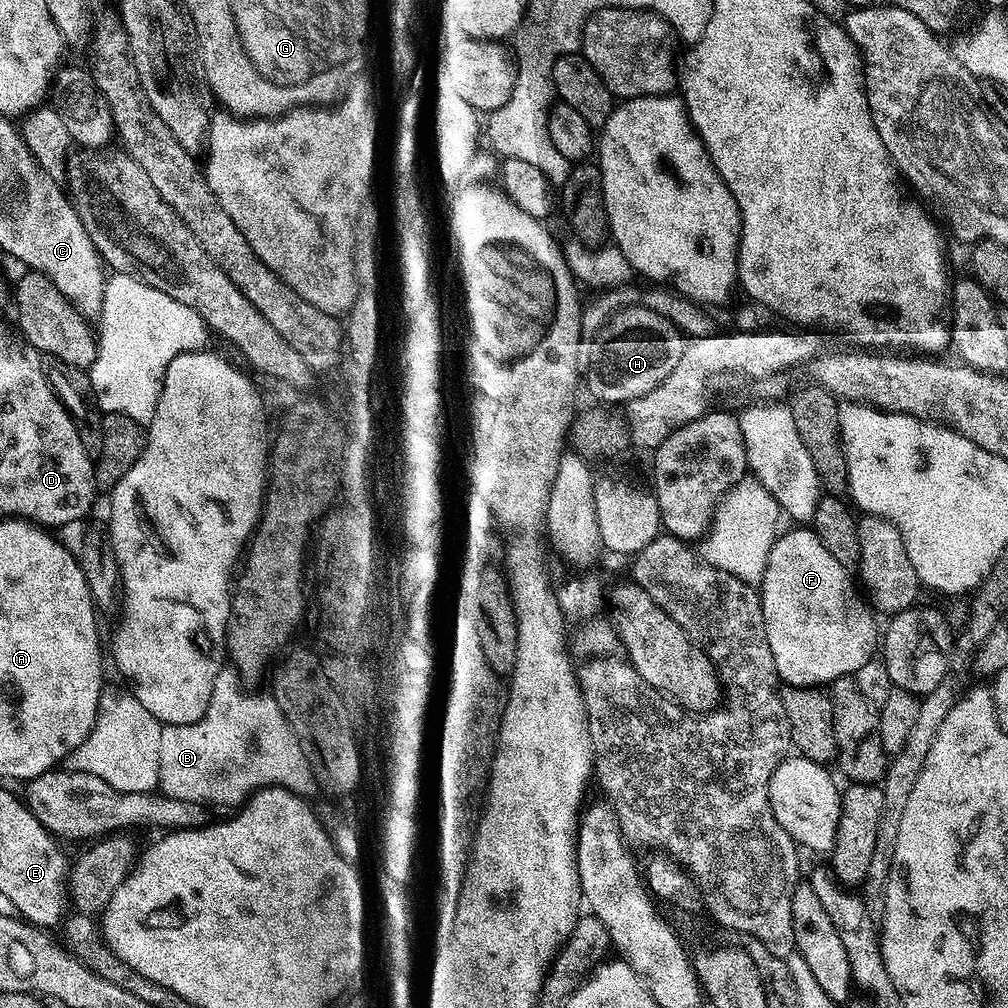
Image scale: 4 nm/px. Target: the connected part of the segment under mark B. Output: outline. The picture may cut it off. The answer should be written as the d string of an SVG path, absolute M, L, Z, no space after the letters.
M213 683L204 705L204 715L193 724L166 724L160 729L157 738L156 755L156 782L159 791L170 798L182 798L186 802L198 802L205 806L211 804L245 803L253 792L267 788L274 784L269 771L269 763L258 763L255 755L250 756L250 736L246 733L246 714L248 712L247 697L236 688L228 684Z

